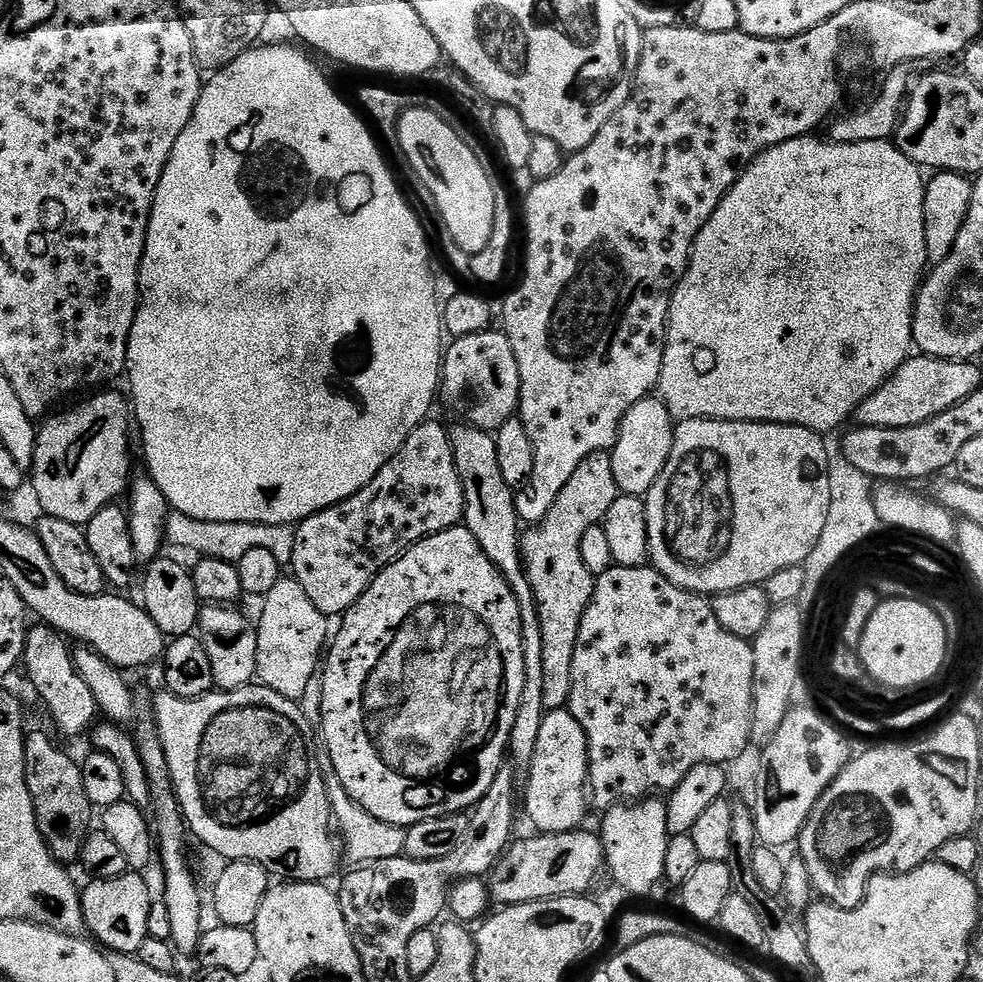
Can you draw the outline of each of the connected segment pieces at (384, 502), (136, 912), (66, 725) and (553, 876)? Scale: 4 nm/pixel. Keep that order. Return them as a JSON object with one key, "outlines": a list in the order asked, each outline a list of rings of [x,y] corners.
{"outlines":[[[[434,420],[418,425],[402,450],[358,494],[295,525],[291,575],[327,618],[343,617],[374,577],[406,549],[463,521],[464,495],[448,441],[449,429]]],[[[129,870],[123,872],[118,878],[106,878],[105,880],[93,879],[91,882],[88,882],[92,884],[83,885],[80,894],[80,905],[82,906],[82,914],[84,915],[84,927],[89,933],[93,932],[91,935],[95,937],[109,953],[139,953],[142,942],[149,937],[147,922],[149,921],[154,895],[152,895],[151,890],[148,889],[147,882],[140,876],[143,875],[141,875],[139,871]]],[[[43,622],[29,627],[28,635],[24,638],[22,672],[23,668],[33,690],[48,707],[48,712],[62,735],[80,736],[83,732],[85,735],[92,725],[97,723],[98,709],[94,702],[94,694],[90,694],[85,680],[79,676],[78,670],[74,670],[69,641],[55,628],[49,628]]],[[[579,828],[572,832],[534,834],[532,838],[513,841],[490,873],[488,885],[493,901],[507,906],[585,895],[605,865],[599,835],[585,830]]]]}

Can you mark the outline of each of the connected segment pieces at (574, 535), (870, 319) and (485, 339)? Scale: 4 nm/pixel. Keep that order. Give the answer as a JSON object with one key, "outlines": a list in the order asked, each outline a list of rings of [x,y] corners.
{"outlines":[[[[608,452],[590,454],[584,459],[582,466],[574,470],[570,482],[562,486],[558,502],[550,506],[550,514],[546,514],[546,518],[542,518],[540,524],[529,527],[520,537],[520,553],[524,559],[524,569],[530,578],[530,586],[534,586],[534,598],[538,602],[538,622],[542,622],[542,702],[549,712],[568,706],[574,646],[578,646],[578,630],[582,626],[582,618],[590,606],[596,589],[596,577],[590,570],[586,570],[586,562],[582,562],[582,534],[586,534],[590,526],[603,525],[606,510],[614,506],[619,495],[621,491],[614,482],[611,455]]],[[[810,134],[804,142],[780,144],[775,150],[764,152],[757,160],[752,161],[744,173],[734,182],[734,186],[718,202],[718,210],[710,214],[706,226],[698,234],[698,238],[692,247],[692,255],[688,257],[688,268],[684,271],[684,277],[676,285],[672,292],[672,301],[668,307],[668,339],[664,341],[664,357],[662,358],[662,374],[658,385],[659,399],[663,400],[666,410],[672,416],[673,421],[682,420],[745,420],[755,424],[793,424],[794,426],[806,426],[810,430],[825,434],[837,431],[841,426],[847,425],[863,400],[868,398],[886,383],[897,372],[914,352],[912,342],[912,313],[916,302],[916,294],[922,283],[922,275],[927,267],[926,254],[926,214],[924,213],[924,185],[925,173],[919,164],[914,163],[902,150],[896,148],[892,140],[879,140],[871,144],[834,144],[825,142],[819,144],[819,135]]],[[[489,330],[486,332],[479,332],[478,334],[466,334],[465,336],[457,336],[451,341],[452,345],[447,345],[446,351],[442,356],[442,363],[440,365],[440,386],[438,389],[439,399],[444,400],[444,404],[450,411],[456,415],[463,423],[471,426],[471,428],[481,428],[484,432],[495,433],[496,429],[501,428],[507,420],[513,419],[517,415],[520,407],[520,375],[518,374],[518,362],[514,358],[514,350],[510,350],[510,342],[503,331]]]]}

